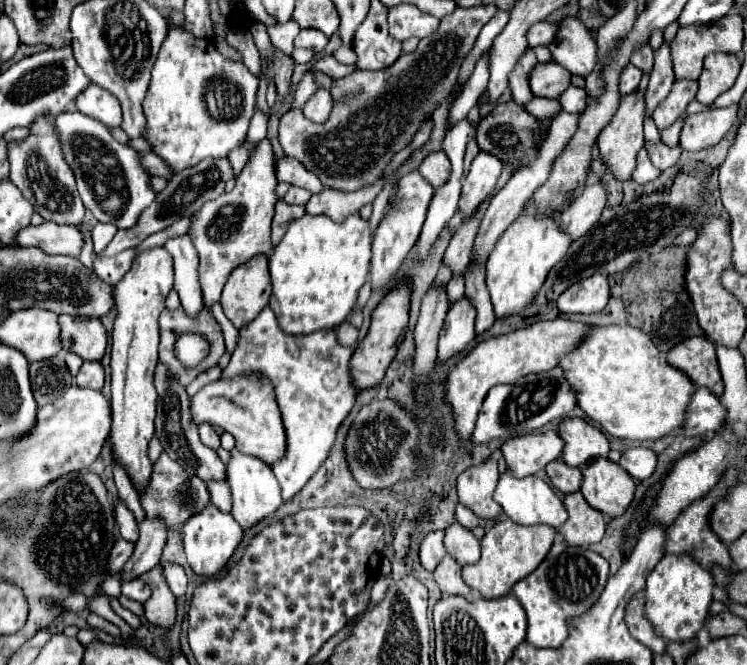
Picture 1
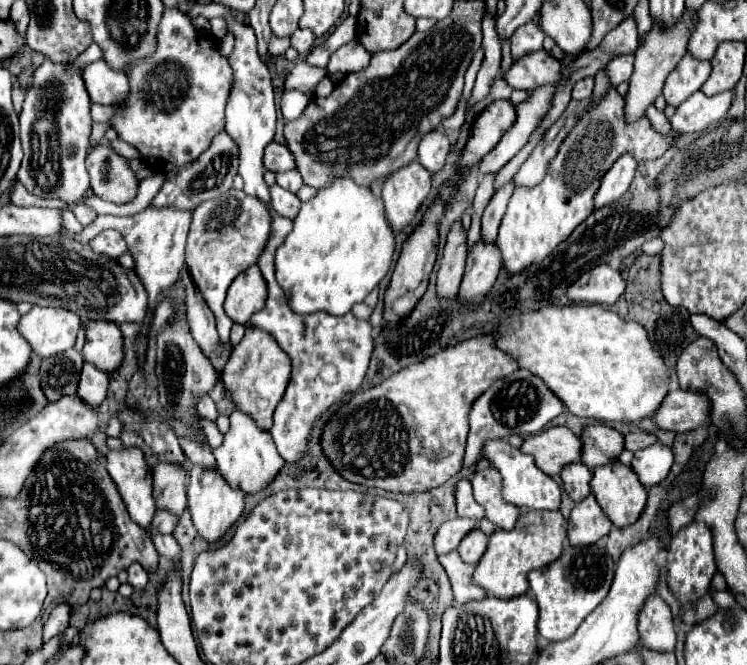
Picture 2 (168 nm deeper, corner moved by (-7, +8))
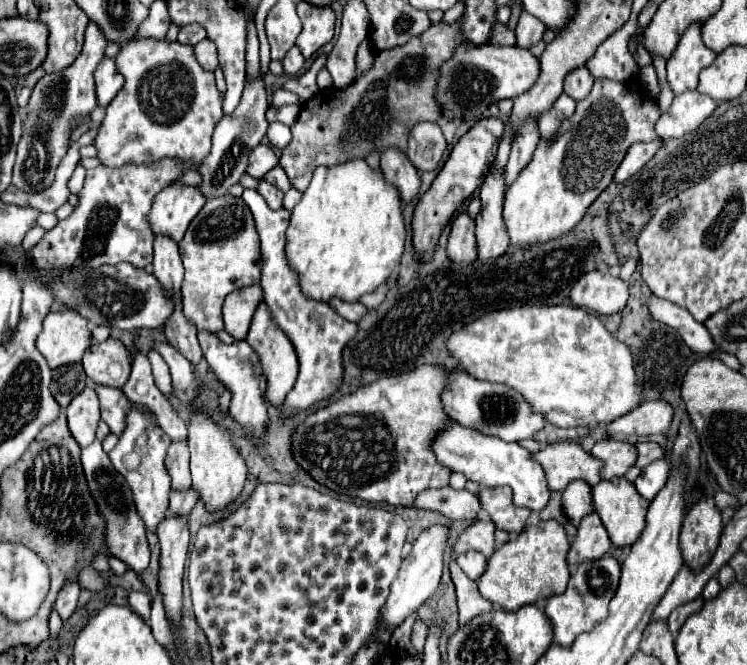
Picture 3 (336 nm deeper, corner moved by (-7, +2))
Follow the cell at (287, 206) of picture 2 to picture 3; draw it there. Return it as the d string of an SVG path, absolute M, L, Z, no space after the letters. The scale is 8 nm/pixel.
M263 178L259 180L259 186L257 186L255 190L265 198L265 202L269 204L269 208L277 210L277 208L281 208L281 206L283 206L283 192L281 192L279 188L269 186L269 182L265 182Z

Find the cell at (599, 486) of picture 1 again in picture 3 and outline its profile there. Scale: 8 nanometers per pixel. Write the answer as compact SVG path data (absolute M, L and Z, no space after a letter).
M627 478L599 482L593 488L593 504L595 504L595 512L599 514L603 526L609 532L609 538L611 538L613 546L625 548L625 546L631 546L635 540L639 540L639 536L645 528L645 514L647 514L649 502L639 496L635 486Z

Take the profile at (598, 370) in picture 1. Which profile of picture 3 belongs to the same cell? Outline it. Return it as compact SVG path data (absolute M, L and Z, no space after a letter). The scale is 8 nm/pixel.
M541 304L541 306L517 306L517 308L505 308L505 310L495 310L495 312L489 312L489 314L483 314L479 320L473 320L471 324L465 324L461 330L453 332L447 342L445 342L447 350L449 350L449 356L453 356L457 360L457 364L461 366L461 370L465 370L467 374L471 374L473 378L477 380L483 380L483 382L495 382L495 384L505 384L513 390L517 390L525 402L531 406L533 412L537 414L543 414L543 418L559 428L573 428L573 426L591 426L591 424L609 424L617 418L621 418L625 412L631 412L637 404L639 404L639 388L635 386L635 372L633 372L633 358L631 358L631 352L625 344L621 344L617 338L613 338L605 326L599 322L597 316L593 314L587 314L585 310L577 308L577 306L547 306L547 304Z

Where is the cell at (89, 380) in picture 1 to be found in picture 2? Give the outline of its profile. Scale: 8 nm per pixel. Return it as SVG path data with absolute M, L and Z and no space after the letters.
M85 362L81 370L77 396L85 398L89 406L99 406L107 396L107 388L109 388L109 374L99 370L95 364Z

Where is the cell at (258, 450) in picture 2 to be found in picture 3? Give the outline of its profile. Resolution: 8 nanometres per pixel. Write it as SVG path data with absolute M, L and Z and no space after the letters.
M199 332L199 344L203 348L205 360L209 362L213 372L219 376L219 382L223 386L227 386L231 390L231 394L233 394L231 406L229 406L231 416L241 426L247 428L247 436L253 436L255 440L261 440L261 436L265 434L265 424L269 420L267 420L267 400L263 398L267 380L265 380L265 374L261 370L257 352L245 340L227 346L221 340L217 340L211 332Z

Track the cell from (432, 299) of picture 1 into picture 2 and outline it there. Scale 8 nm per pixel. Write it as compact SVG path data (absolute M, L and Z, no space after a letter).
M455 222L447 236L441 268L437 274L437 296L439 298L453 300L457 296L461 278L463 278L465 258L467 258L467 234L463 232L461 222Z

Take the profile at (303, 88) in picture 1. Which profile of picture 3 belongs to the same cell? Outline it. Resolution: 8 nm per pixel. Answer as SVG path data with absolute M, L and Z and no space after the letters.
M273 122L267 128L267 138L269 138L271 148L283 150L289 144L289 140L291 140L291 130L289 130L289 126L285 126L281 122Z

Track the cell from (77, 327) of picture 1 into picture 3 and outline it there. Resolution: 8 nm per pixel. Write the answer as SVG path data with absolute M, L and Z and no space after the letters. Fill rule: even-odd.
M107 338L105 342L95 342L85 352L83 368L93 384L121 388L131 372L131 352L119 340ZM111 366L119 366L117 374L113 374Z

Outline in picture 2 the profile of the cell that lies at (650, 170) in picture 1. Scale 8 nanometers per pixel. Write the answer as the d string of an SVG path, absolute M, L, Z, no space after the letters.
M615 88L609 90L597 108L585 114L565 138L543 182L535 188L517 188L513 192L497 236L497 248L501 250L503 260L501 268L507 274L519 274L531 264L543 262L561 242L565 242L593 212L593 194L617 158L633 154L637 162L657 160L667 148L669 138L657 134L647 118L637 120L633 126L625 126L623 98Z

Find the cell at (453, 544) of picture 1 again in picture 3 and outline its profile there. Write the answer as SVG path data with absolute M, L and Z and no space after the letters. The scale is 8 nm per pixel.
M463 552L457 556L457 564L463 568L463 572L471 578L471 580L479 580L481 574L487 568L487 558L481 552Z

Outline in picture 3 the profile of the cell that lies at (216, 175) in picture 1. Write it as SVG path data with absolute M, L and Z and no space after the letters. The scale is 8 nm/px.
M259 76L255 82L247 80L237 110L233 114L221 118L221 122L217 124L215 134L213 134L213 148L201 164L199 172L203 176L203 182L199 188L207 198L217 198L217 196L227 194L229 186L237 184L239 178L245 174L245 164L247 164L249 152L261 144L261 140L267 132L267 126L269 126L269 122L265 118L267 108L269 108L269 102L265 98L263 76Z

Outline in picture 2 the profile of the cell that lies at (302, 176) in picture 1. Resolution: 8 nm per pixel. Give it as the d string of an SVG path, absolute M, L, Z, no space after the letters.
M271 142L265 148L265 168L271 172L287 172L287 170L295 170L295 158L293 152L287 150L287 146Z

